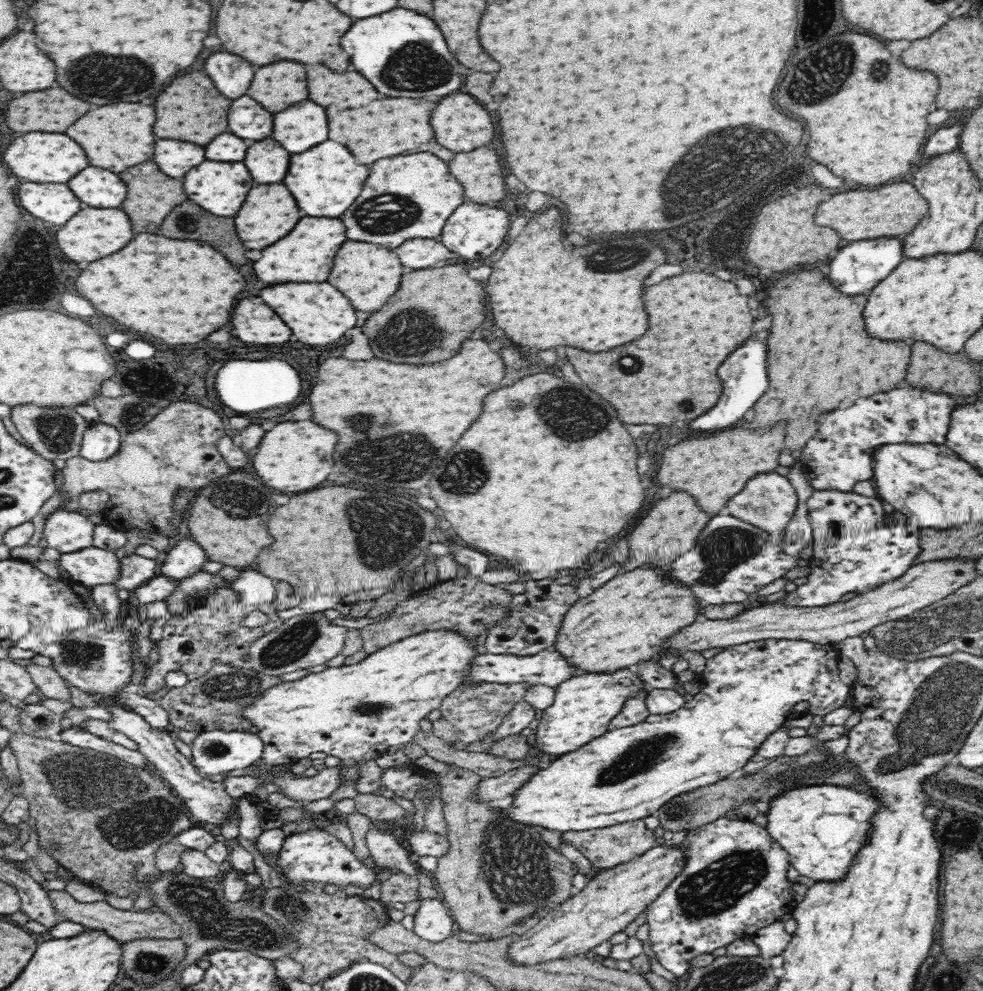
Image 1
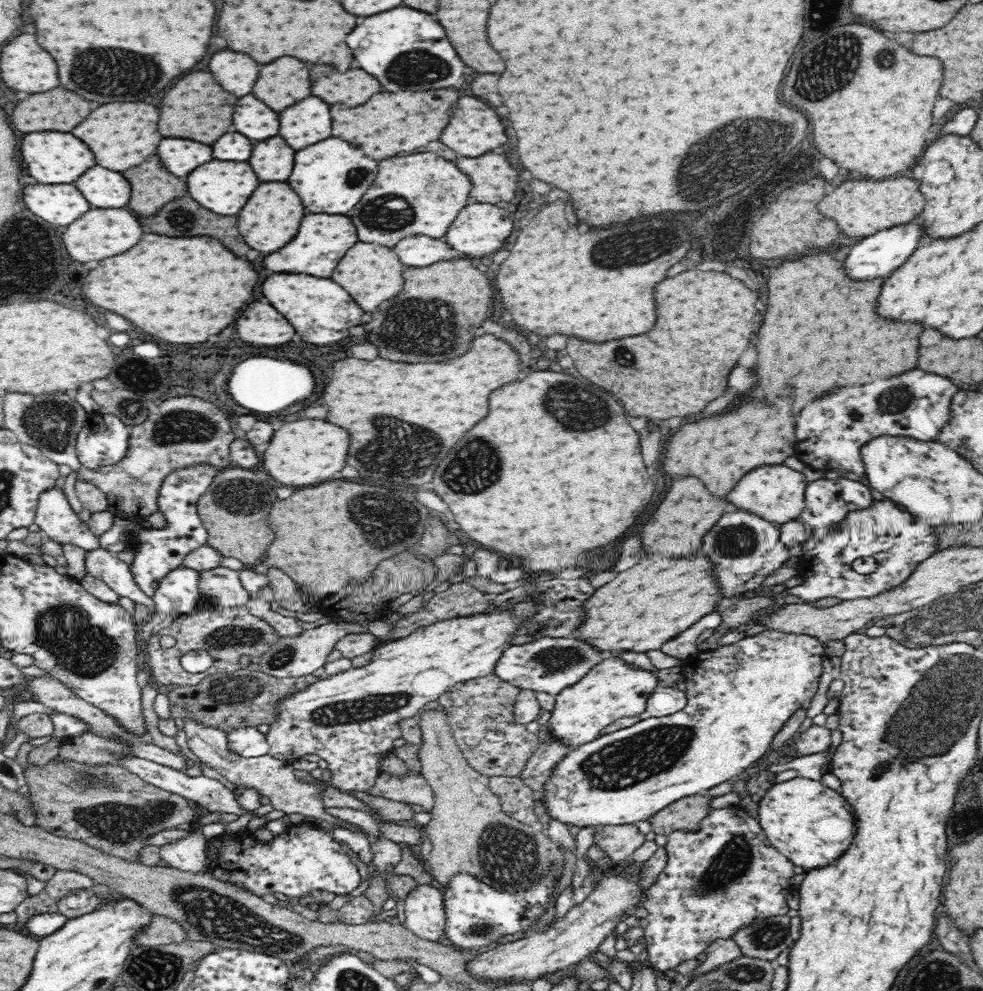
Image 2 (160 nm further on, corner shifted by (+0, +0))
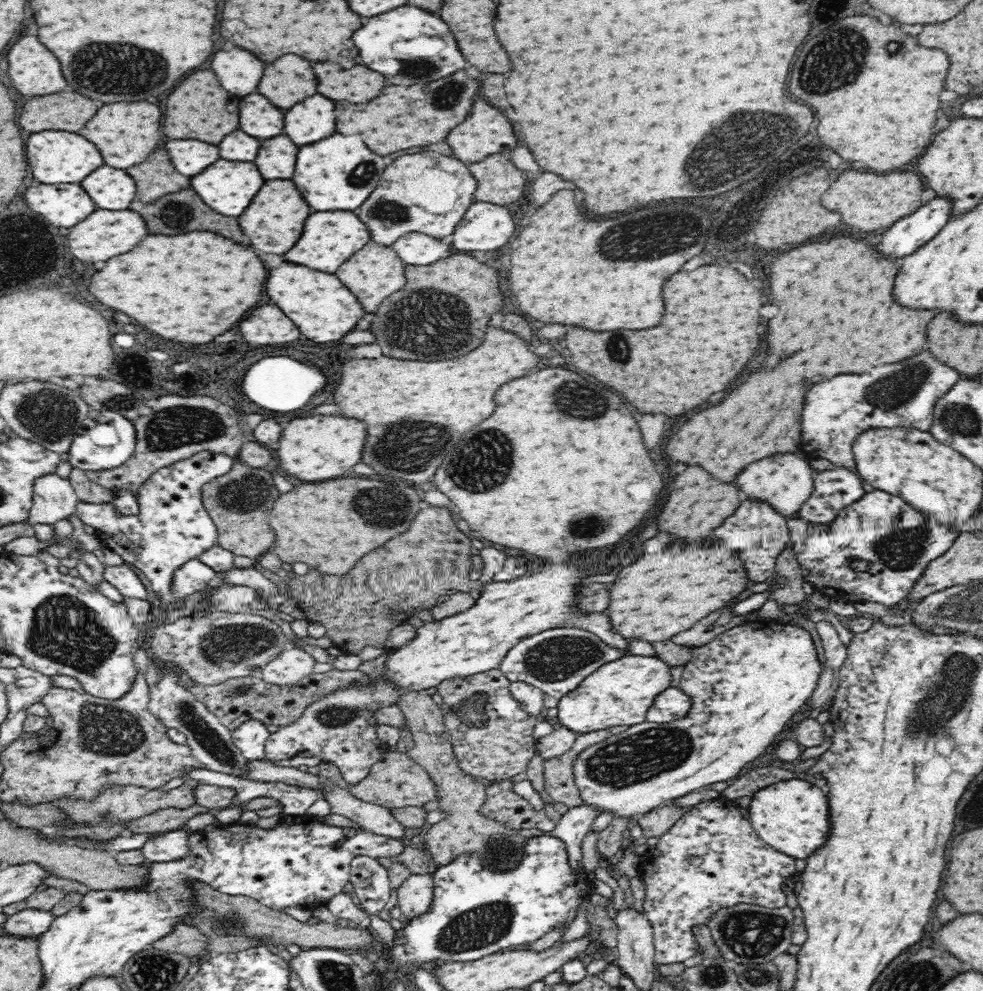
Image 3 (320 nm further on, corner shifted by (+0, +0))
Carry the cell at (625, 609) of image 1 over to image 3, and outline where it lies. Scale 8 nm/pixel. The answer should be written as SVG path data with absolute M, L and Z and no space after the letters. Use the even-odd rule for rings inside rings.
M682 540L658 554L646 556L624 568L610 588L613 629L626 638L660 642L690 630L710 612L724 608L732 598L747 590L749 578L744 561L731 548L688 548Z

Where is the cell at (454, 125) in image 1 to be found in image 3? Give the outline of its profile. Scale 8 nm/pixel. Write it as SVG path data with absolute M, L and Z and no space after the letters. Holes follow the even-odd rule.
M478 100L478 102L474 102L474 106L470 110L470 116L450 132L448 144L452 146L454 156L458 160L462 160L462 162L480 162L490 154L498 154L498 152L516 148L518 140L516 140L516 134L510 126L508 118L502 112L498 112L494 106Z

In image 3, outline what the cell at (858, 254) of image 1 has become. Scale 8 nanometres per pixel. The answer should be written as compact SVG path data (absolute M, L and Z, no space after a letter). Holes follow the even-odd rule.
M942 196L932 198L912 215L898 220L888 232L882 234L882 242L878 244L878 250L886 256L902 258L932 240L952 217L954 201Z

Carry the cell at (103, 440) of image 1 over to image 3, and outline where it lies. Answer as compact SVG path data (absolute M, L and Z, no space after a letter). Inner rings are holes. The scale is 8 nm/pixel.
M91 411L87 418L80 422L80 428L68 448L68 461L80 470L110 470L124 464L134 454L135 446L136 430L130 419L119 411Z

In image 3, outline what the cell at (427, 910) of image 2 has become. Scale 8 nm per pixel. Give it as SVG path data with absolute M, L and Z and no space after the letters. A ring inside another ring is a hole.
M410 874L397 888L397 905L402 918L416 918L428 910L432 902L432 874Z

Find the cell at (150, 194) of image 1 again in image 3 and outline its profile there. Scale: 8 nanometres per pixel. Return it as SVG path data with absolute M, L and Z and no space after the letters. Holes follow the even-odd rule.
M166 150L152 152L144 164L128 168L126 172L136 180L136 198L142 202L154 202L170 192L190 188L190 178L178 174L176 168L172 168Z

